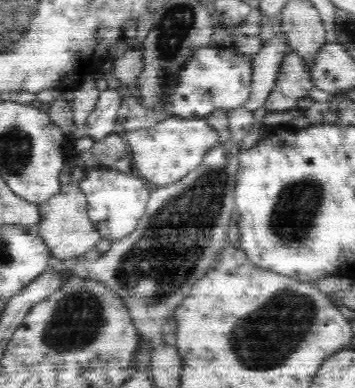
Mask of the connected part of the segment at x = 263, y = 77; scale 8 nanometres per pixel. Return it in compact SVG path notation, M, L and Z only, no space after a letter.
M282 32L264 43L252 59L252 87L249 99L243 104L254 111L265 106L268 95L274 90L280 76L283 56L290 51L287 38Z

